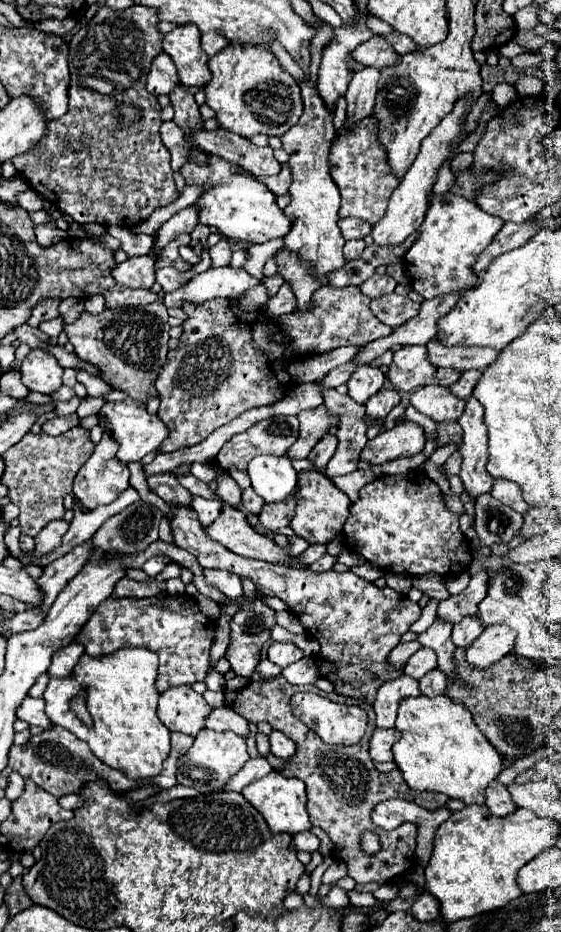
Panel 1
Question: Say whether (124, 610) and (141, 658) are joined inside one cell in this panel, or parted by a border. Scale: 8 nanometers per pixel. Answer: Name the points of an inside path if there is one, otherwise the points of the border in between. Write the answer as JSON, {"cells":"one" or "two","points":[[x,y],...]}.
{"cells":"two","points":[[85,652],[91,658],[100,658],[112,656],[120,649],[130,647],[143,647],[153,651],[159,659],[155,686],[160,693]]}

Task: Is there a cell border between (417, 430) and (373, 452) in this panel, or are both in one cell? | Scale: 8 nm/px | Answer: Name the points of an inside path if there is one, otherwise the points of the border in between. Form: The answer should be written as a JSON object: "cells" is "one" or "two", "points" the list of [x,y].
{"cells":"one","points":[[375,448]]}

